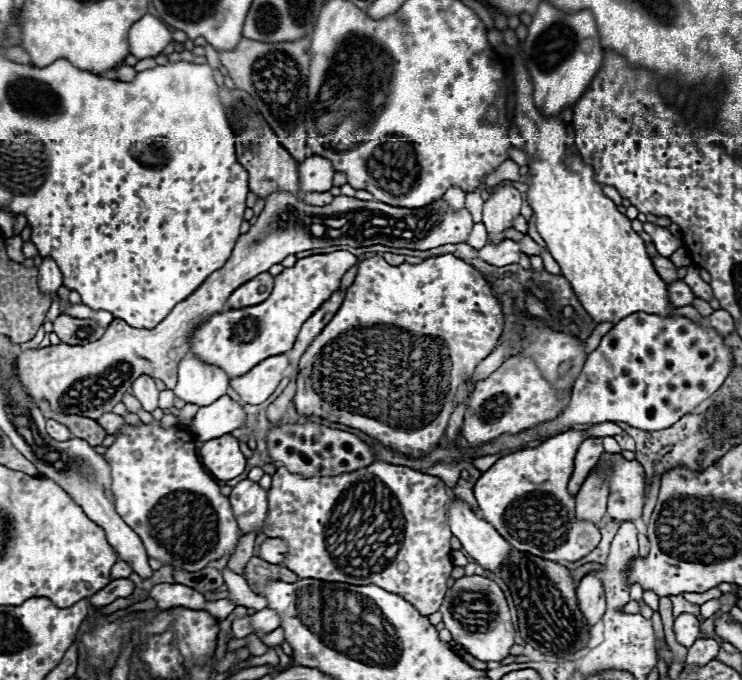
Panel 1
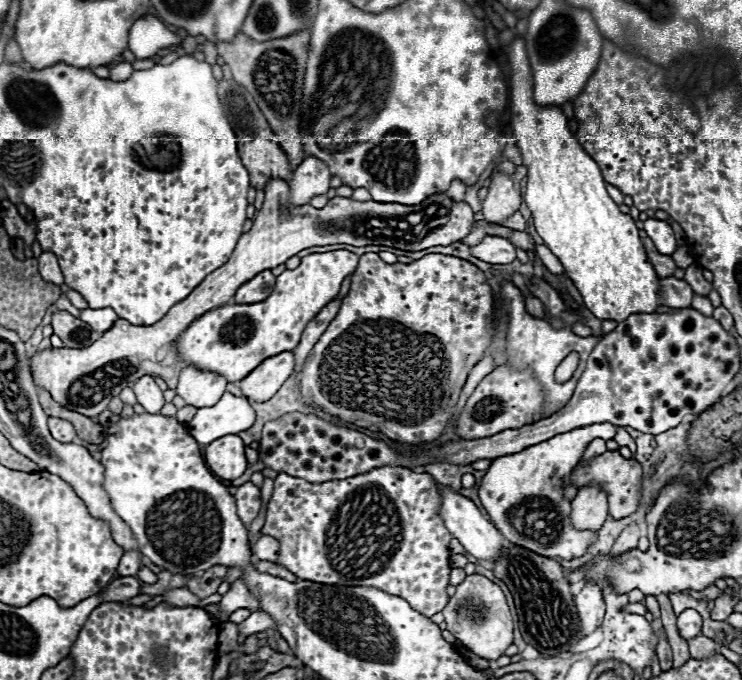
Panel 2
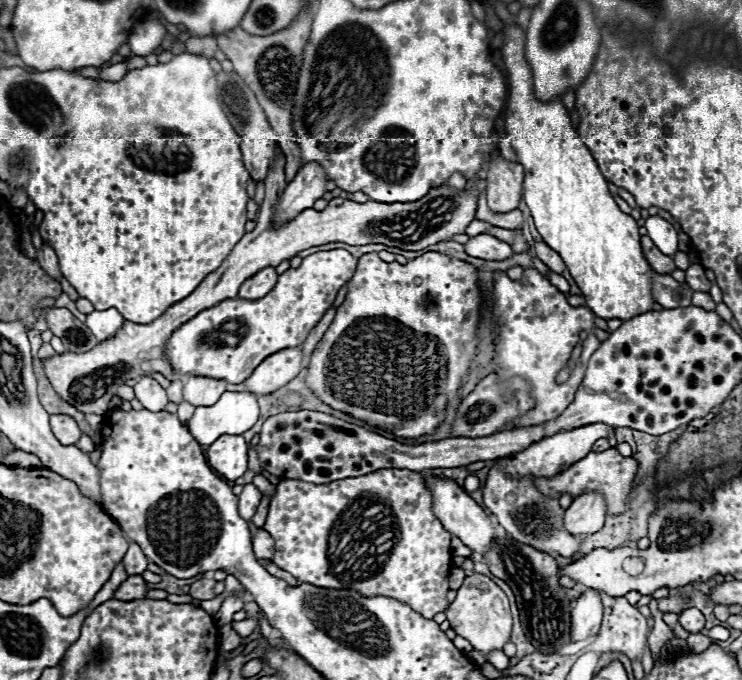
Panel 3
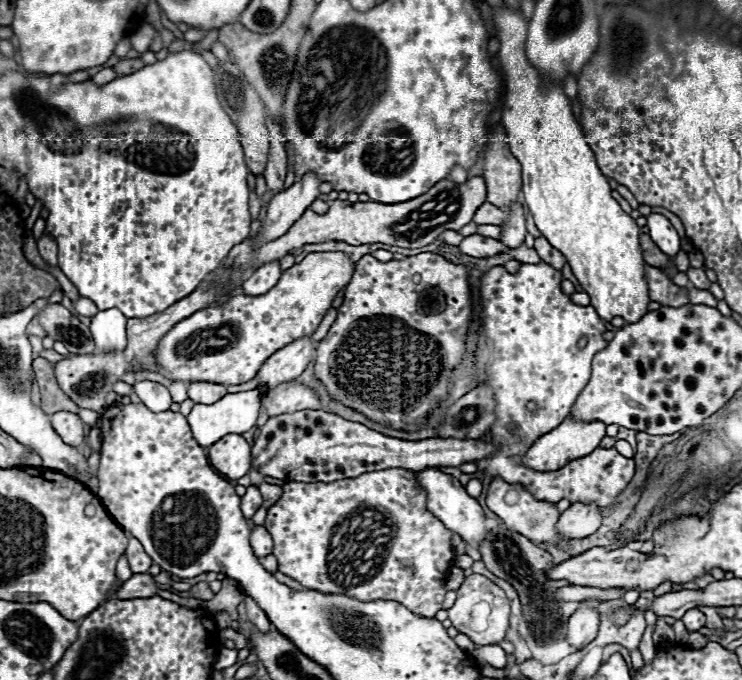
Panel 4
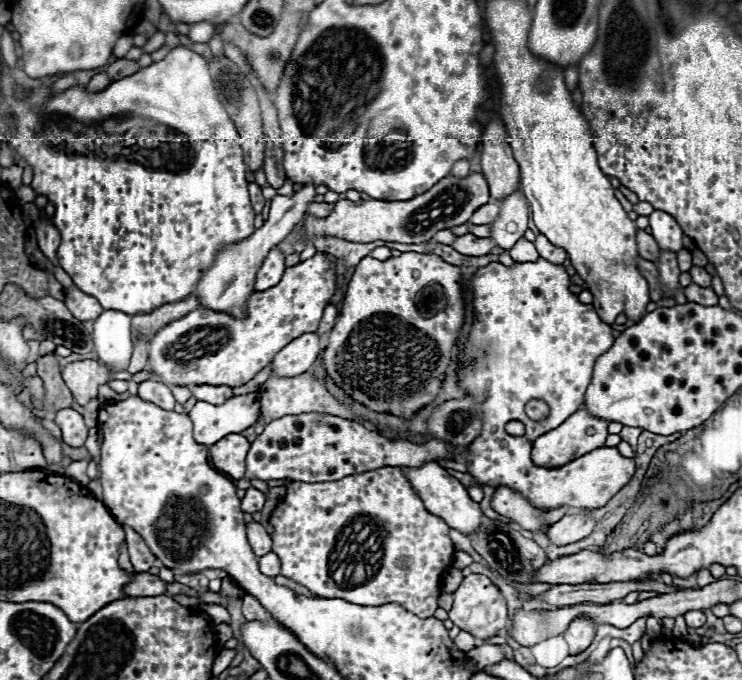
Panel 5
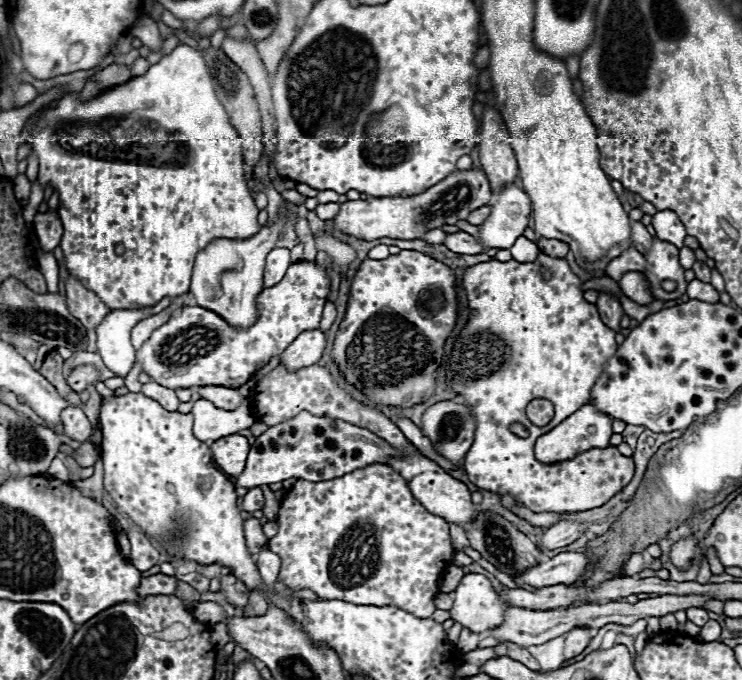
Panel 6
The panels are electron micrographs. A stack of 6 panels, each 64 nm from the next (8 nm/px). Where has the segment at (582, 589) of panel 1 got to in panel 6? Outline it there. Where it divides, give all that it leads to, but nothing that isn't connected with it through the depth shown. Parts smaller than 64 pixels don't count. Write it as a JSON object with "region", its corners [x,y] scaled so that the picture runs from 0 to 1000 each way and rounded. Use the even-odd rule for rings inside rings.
{"region":[[[771,924],[765,929],[765,935],[763,935],[763,950],[760,950],[763,971],[779,965],[792,947],[795,947],[795,929],[792,929],[792,924]]]}

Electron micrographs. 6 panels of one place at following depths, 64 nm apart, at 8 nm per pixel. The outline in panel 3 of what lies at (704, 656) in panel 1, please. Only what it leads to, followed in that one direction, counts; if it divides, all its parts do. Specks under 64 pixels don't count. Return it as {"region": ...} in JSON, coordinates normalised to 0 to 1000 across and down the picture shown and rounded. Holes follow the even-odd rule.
{"region":[[[930,932],[930,956],[933,959],[949,959],[957,947],[960,947],[962,941],[960,938],[954,938],[954,935],[949,935],[949,932]]]}

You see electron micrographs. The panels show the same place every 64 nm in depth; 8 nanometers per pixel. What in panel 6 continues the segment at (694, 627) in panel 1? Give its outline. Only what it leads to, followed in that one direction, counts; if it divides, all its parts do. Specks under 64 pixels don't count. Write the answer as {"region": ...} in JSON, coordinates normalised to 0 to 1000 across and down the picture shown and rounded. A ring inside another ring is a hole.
{"region":[[[927,894],[925,903],[927,903],[927,912],[933,912],[938,921],[949,921],[957,912],[954,897],[949,897],[949,894]]]}

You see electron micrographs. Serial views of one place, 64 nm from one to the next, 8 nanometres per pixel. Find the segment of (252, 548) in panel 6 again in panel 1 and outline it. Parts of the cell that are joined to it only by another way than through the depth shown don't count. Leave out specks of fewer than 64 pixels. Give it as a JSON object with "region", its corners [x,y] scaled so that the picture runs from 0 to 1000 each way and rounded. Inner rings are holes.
{"region":[[[358,791],[353,800],[350,800],[350,821],[364,826],[364,829],[380,829],[383,824],[383,815],[385,815],[385,800],[380,794],[372,794],[372,791]]]}

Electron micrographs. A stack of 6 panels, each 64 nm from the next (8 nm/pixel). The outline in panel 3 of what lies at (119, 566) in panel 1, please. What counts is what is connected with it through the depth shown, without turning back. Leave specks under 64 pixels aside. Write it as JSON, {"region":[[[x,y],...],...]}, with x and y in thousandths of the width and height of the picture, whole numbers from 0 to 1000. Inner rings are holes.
{"region":[[[175,797],[175,806],[173,806],[173,812],[170,812],[170,818],[167,818],[164,826],[167,826],[167,835],[170,835],[170,841],[175,847],[194,841],[197,832],[199,832],[197,818],[194,818],[194,812],[189,809],[189,803],[183,797]]]}

